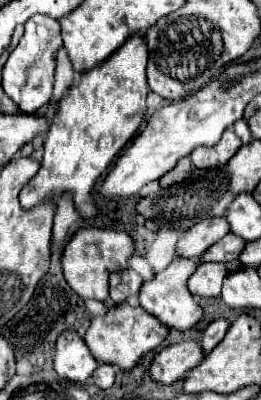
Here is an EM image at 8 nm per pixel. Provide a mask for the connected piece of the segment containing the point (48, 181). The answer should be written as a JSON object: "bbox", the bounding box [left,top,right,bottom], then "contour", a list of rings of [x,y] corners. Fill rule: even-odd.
{"bbox":[20,33,146,217],"contour":[[[134,33],[112,57],[78,75],[78,81],[68,89],[52,117],[40,171],[20,191],[24,209],[34,207],[48,197],[54,197],[56,201],[64,191],[70,191],[80,217],[96,215],[90,191],[120,149],[134,137],[146,115],[146,61],[146,41],[140,33]]]}

